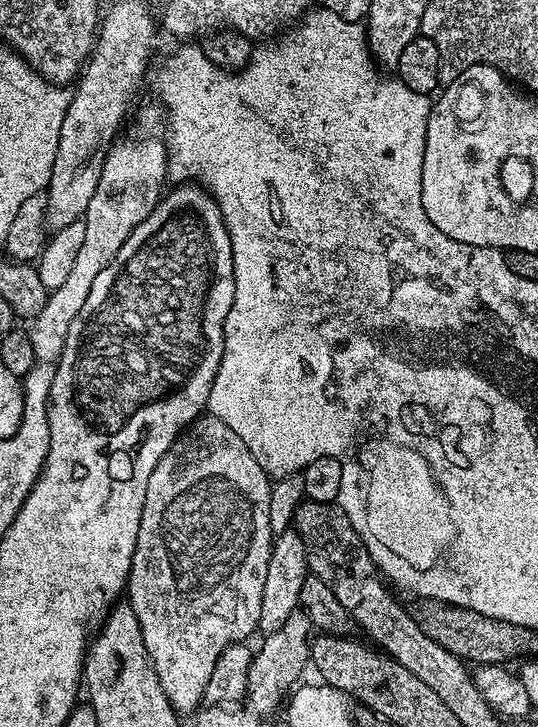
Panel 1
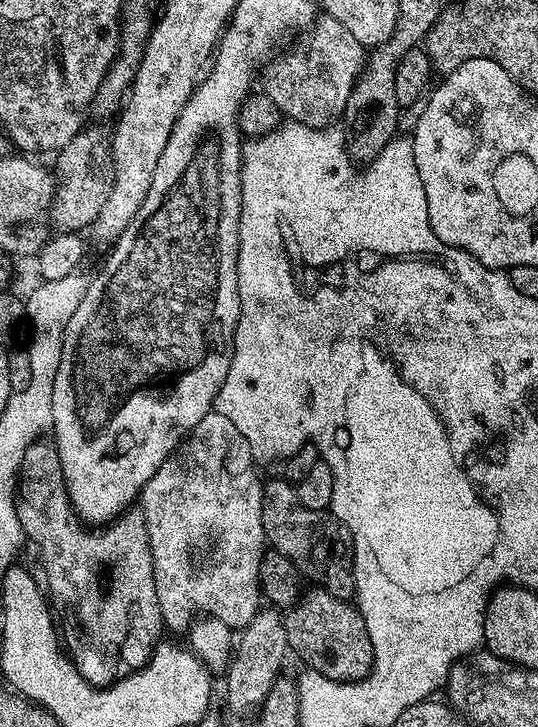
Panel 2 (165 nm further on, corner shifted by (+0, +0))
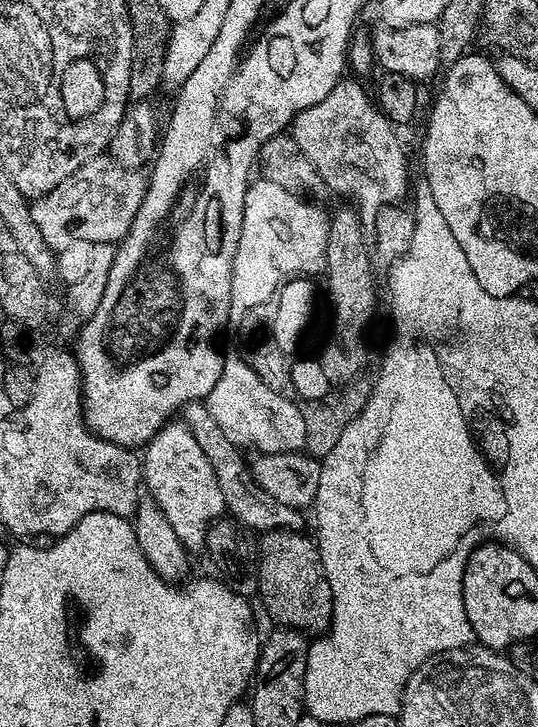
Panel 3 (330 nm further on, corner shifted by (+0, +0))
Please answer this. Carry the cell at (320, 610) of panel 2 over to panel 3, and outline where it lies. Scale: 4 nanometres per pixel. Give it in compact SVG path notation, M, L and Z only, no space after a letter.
M279 528L273 532L263 533L258 540L258 557L260 562L255 565L256 574L259 580L258 599L264 603L264 608L268 611L268 616L272 620L277 620L277 625L285 628L295 628L305 634L323 634L332 626L332 591L330 590L330 582L326 582L326 570L322 566L322 554L320 547L316 545L315 539L311 535L303 536L305 533L300 530L293 530L290 528Z

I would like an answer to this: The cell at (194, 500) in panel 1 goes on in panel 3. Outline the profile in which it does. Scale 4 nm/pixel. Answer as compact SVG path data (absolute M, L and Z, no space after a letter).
M183 422L165 424L143 449L142 484L189 550L195 549L195 544L203 545L210 525L225 515L222 486L218 486L214 466L210 466L202 446Z

